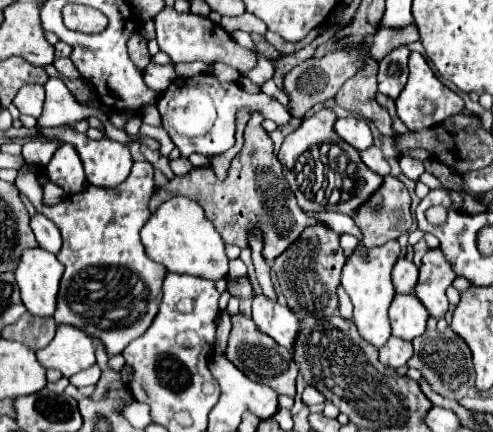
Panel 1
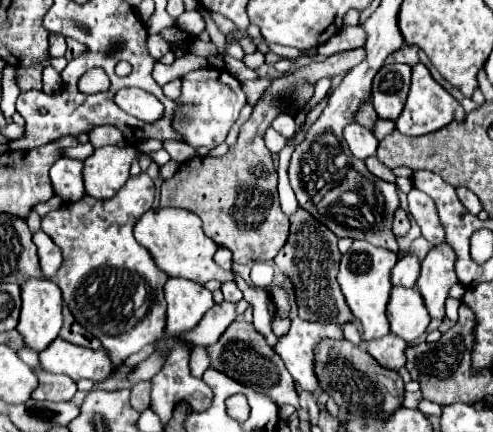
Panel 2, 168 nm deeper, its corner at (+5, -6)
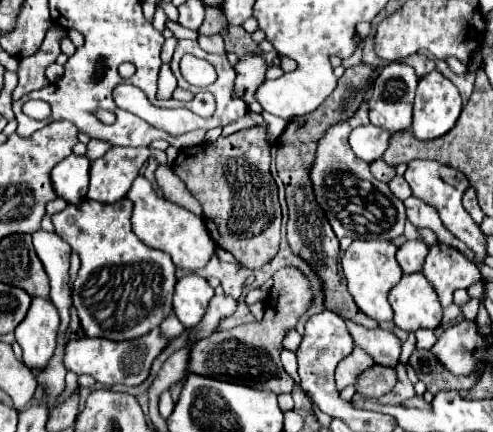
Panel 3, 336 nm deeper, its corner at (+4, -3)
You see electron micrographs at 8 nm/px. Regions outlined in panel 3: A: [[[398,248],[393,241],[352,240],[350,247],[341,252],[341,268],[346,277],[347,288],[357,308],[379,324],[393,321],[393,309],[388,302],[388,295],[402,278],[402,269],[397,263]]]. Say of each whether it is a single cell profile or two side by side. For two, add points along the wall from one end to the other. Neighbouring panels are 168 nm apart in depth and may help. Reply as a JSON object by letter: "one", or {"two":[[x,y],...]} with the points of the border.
{"A":"one"}

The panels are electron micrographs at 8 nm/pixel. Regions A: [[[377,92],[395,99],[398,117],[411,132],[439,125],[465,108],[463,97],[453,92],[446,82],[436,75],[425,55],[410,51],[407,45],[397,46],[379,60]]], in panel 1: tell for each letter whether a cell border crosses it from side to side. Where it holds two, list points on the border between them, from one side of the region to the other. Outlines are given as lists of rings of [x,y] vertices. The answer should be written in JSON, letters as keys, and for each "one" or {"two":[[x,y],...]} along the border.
{"A":{"two":[[411,51],[406,60],[407,77],[403,88],[395,99]]}}

